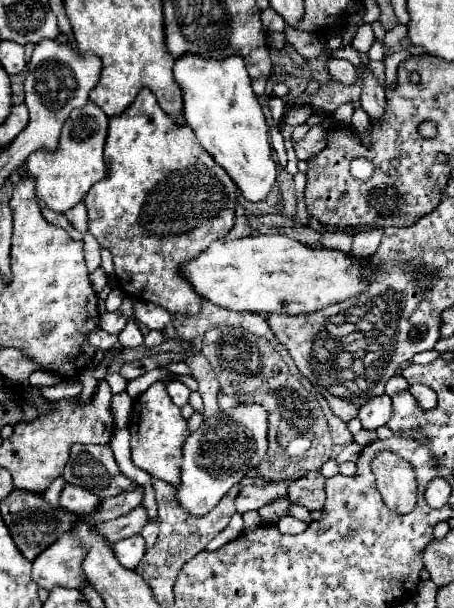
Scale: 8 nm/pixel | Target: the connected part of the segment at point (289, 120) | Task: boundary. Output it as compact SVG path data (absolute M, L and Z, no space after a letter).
M302 105L302 107L294 107L294 109L288 109L286 117L284 117L284 123L286 125L302 125L306 123L310 117L314 115L314 109L312 105Z

